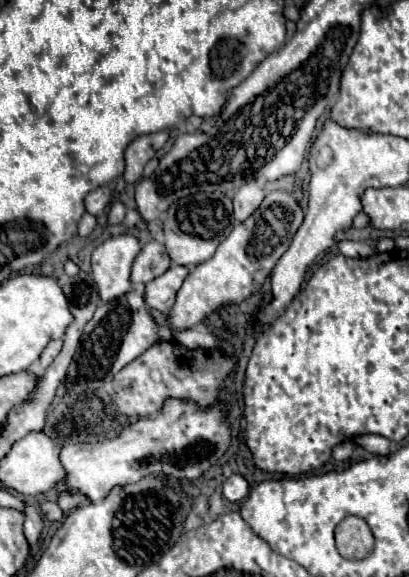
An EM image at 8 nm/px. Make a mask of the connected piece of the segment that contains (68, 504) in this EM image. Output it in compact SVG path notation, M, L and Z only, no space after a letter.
M69 490L61 492L61 494L59 494L59 500L57 500L57 504L61 506L61 510L63 510L65 514L69 514L71 510L75 510L75 508L81 506L83 502L85 502L85 496L81 496L79 492L69 492Z

